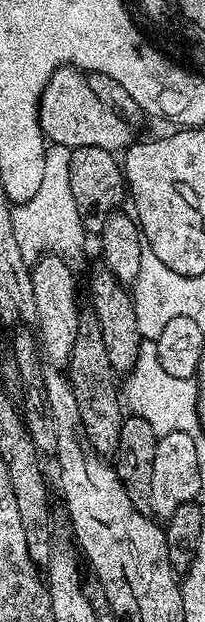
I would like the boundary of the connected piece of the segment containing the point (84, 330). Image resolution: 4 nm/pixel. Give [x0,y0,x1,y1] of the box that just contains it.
[65,307,125,458]

